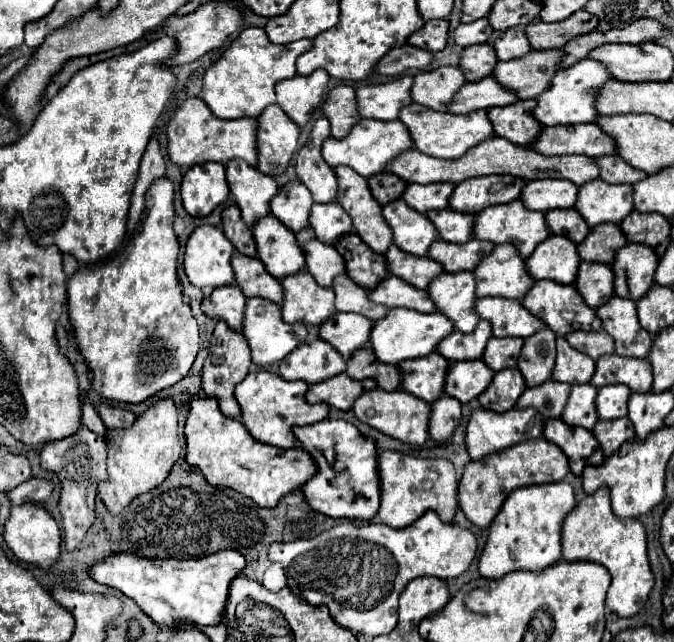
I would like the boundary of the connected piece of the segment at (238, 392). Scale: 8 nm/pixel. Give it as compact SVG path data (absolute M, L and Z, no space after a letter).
M265 370L247 374L247 378L235 388L235 398L241 406L243 424L259 442L281 446L281 448L297 448L299 442L293 434L293 428L321 422L329 414L327 404L309 404L305 400L307 388L309 388L307 382L301 382L301 380L289 382L289 380L283 380L281 376L265 372Z

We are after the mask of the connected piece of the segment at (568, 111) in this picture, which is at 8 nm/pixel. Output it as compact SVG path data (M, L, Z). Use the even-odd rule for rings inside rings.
M585 58L585 60L577 62L577 66L571 66L571 68L561 68L555 74L549 90L545 90L545 94L537 96L537 108L533 114L543 126L597 124L599 112L595 108L595 100L597 100L601 86L605 82L609 82L611 78L613 76L607 70L607 66L603 66L599 60L593 60L593 58Z

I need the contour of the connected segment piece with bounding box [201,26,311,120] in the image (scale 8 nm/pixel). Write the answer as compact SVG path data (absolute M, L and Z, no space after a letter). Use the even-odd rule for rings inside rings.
M249 26L205 72L201 100L205 100L209 110L221 120L259 118L257 114L261 114L267 106L275 104L275 84L297 74L295 60L305 50L311 50L311 40L297 40L293 44L277 46L269 42L263 28Z

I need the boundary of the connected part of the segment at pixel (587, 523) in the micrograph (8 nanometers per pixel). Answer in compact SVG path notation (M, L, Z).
M603 486L595 494L585 496L563 522L563 560L565 562L597 562L611 574L611 588L605 604L619 618L633 618L643 610L653 588L653 572L647 558L645 528L635 518L613 518L609 490Z

